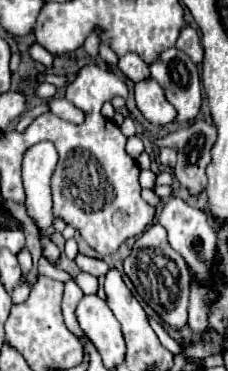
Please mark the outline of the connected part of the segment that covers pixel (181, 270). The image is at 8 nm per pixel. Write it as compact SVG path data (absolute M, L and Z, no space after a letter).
M152 224L146 232L136 238L130 256L124 260L124 272L132 280L140 298L172 328L180 330L188 318L188 294L190 294L190 272L184 258L168 244L166 230L160 224Z

